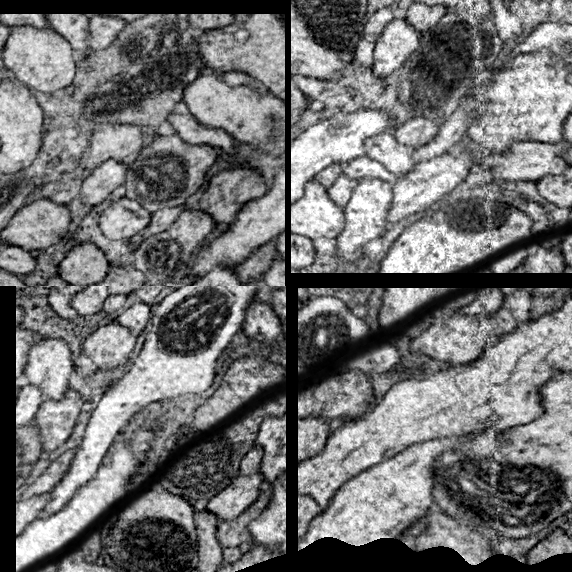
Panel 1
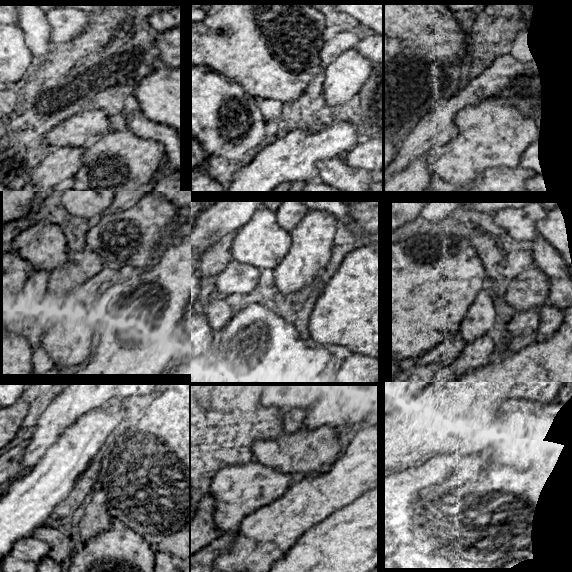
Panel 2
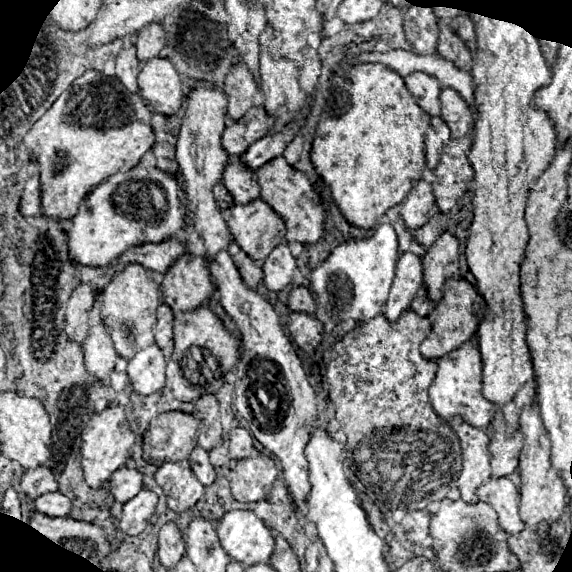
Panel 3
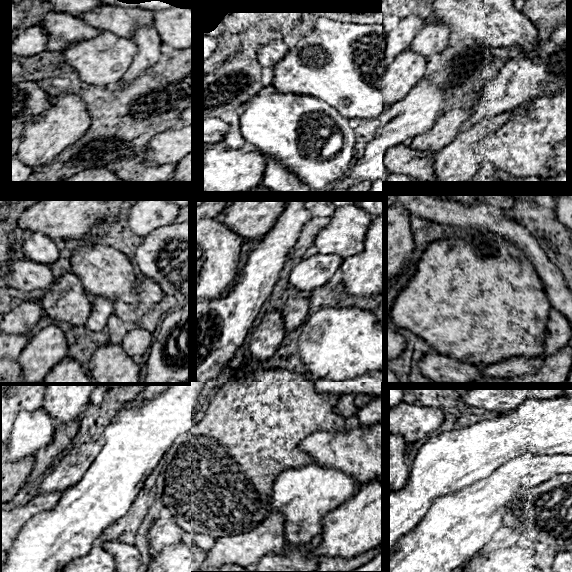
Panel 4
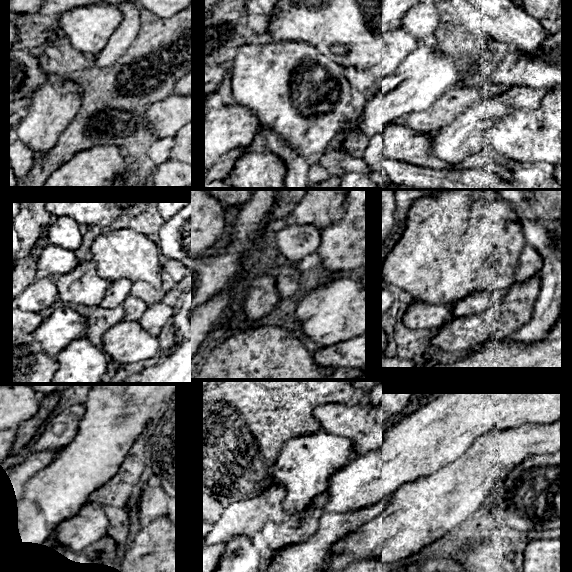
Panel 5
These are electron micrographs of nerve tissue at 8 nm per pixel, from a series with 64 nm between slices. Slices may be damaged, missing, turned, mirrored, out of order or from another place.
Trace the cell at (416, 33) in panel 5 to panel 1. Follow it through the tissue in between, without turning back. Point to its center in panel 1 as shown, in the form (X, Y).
(423, 18)

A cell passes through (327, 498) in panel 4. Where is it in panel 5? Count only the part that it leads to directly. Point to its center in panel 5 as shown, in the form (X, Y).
(306, 463)

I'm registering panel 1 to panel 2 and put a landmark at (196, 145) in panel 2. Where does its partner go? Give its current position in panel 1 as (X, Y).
(236, 151)

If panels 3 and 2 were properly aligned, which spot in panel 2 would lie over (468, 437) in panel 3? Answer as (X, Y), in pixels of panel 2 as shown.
(200, 526)

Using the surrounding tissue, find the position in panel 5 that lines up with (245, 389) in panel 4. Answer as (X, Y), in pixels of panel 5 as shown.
(237, 351)

